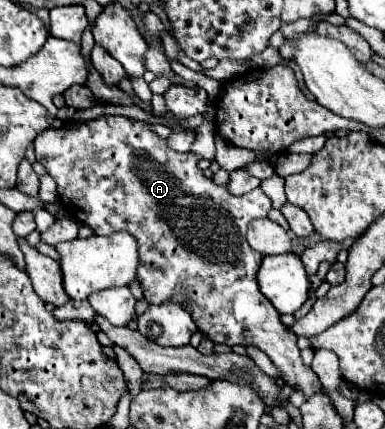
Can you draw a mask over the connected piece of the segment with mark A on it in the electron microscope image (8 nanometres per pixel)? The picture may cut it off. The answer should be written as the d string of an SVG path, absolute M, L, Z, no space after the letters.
M103 115L99 119L93 119L93 121L87 121L87 123L79 123L79 125L73 125L73 127L61 127L61 129L47 129L47 131L41 131L35 141L35 153L37 153L37 159L43 163L43 167L47 169L47 173L55 179L57 183L57 195L59 195L59 203L61 207L69 213L71 219L79 221L79 223L85 223L89 225L97 235L111 235L113 231L129 231L131 235L135 235L135 239L139 241L139 255L143 259L143 263L139 265L139 283L143 287L143 293L145 293L145 299L153 305L161 305L165 301L169 301L171 297L175 295L185 295L189 301L187 301L187 311L191 313L193 321L197 323L199 331L207 333L209 337L213 337L215 343L225 343L229 347L233 345L255 345L259 347L263 353L269 355L269 359L281 369L283 373L283 379L285 383L293 385L295 389L301 389L305 393L305 397L309 399L311 395L315 395L315 391L321 391L321 383L317 379L317 375L303 365L301 361L301 355L299 355L299 347L295 345L295 335L289 333L289 327L281 323L281 315L279 311L271 305L271 301L259 291L259 285L257 285L257 271L261 267L261 259L263 255L257 253L249 243L247 243L247 227L253 219L261 219L261 217L267 217L267 213L271 211L271 199L261 191L261 189L253 189L245 195L233 195L227 191L227 185L217 185L213 179L205 177L205 173L201 171L199 167L199 161L201 157L197 153L179 153L175 149L169 149L167 147L167 141L163 137L159 137L145 121L137 121L137 119L129 119L129 117L121 117L121 115Z

